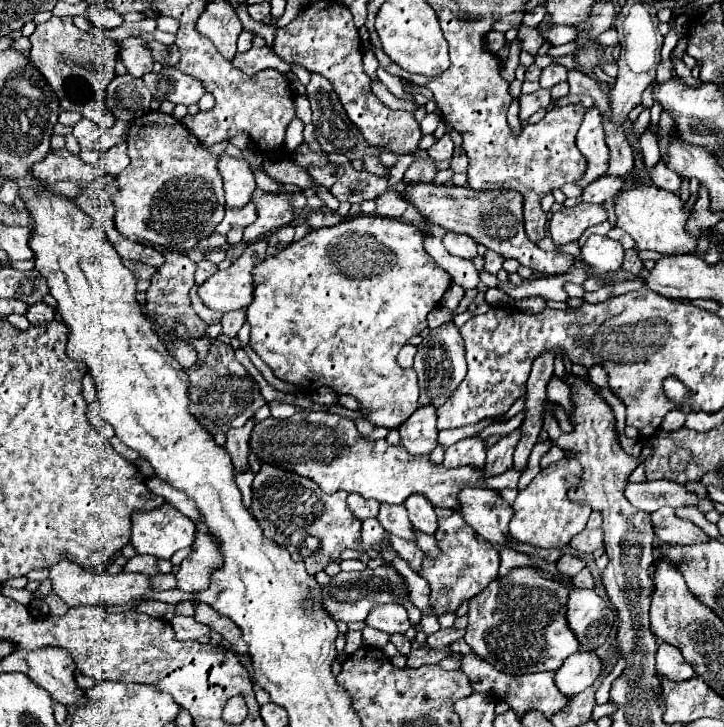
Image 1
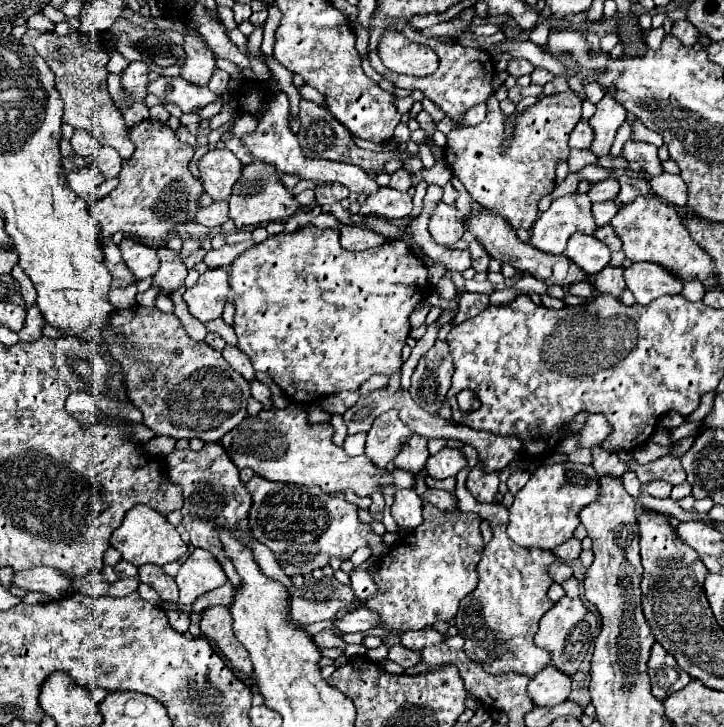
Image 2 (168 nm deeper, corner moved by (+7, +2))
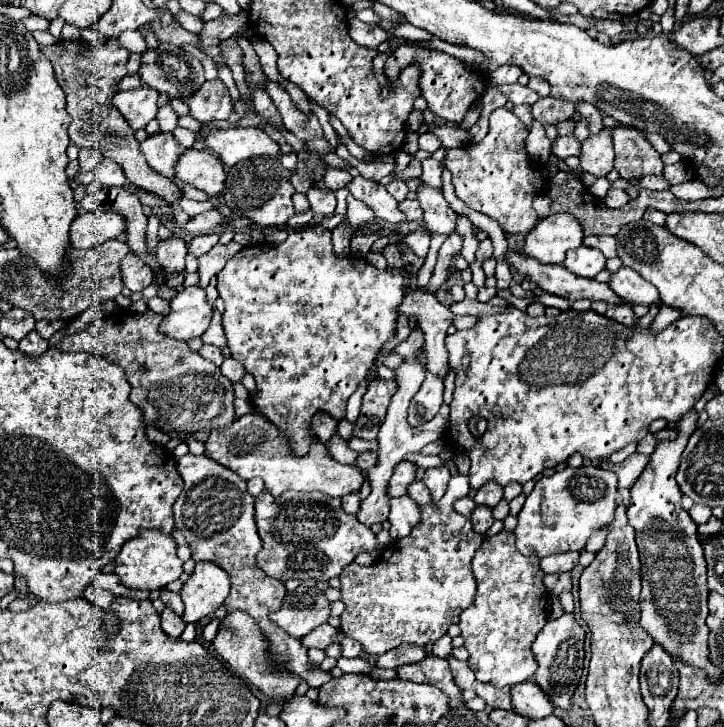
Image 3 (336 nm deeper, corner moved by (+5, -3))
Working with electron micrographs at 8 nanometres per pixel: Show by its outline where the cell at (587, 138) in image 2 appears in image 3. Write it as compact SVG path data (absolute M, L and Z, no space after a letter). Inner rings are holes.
M564 135L564 137L556 137L556 141L552 143L550 151L552 155L556 155L558 159L566 159L566 157L572 157L572 155L578 155L578 147L580 143L576 141L574 135Z

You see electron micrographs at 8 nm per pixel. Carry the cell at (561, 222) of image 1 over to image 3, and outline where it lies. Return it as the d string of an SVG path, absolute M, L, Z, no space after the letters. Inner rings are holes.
M570 213L550 215L536 223L536 227L524 239L524 255L534 257L540 263L562 265L568 249L582 245L582 227Z

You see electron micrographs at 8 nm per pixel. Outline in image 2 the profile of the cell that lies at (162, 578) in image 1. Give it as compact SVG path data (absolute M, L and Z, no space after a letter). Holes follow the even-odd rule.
M132 576L132 578L124 578L124 580L118 580L112 584L112 590L110 590L110 596L126 596L126 594L132 594L136 592L140 586L140 578L138 576Z

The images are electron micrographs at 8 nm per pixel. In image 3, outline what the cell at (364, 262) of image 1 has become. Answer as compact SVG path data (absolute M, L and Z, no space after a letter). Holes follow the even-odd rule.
M314 225L314 227L306 227L300 231L294 231L288 235L288 239L280 245L266 245L266 243L254 243L244 247L242 251L238 251L232 259L228 259L228 263L224 265L224 269L218 273L218 293L224 299L224 313L222 313L222 325L224 325L224 333L226 333L226 341L230 347L230 353L236 361L240 361L246 369L246 373L250 373L256 381L256 395L252 399L254 411L264 415L272 425L276 425L278 429L284 431L284 437L288 439L288 445L292 449L292 453L296 457L302 457L308 453L310 443L316 439L316 433L312 431L312 417L318 411L328 413L334 419L344 419L346 417L346 401L348 397L356 391L358 383L366 377L376 353L380 351L380 347L394 337L394 329L396 329L396 307L402 303L404 299L404 291L402 291L402 273L398 269L386 269L380 271L374 265L370 265L368 261L364 261L364 257L336 257L332 251L332 233L322 227L322 225Z

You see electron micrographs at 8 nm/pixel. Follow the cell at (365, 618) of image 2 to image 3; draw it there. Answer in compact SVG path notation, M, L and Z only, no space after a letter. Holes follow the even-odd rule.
M324 623L324 625L316 627L314 631L310 631L306 637L302 637L302 645L304 645L306 649L310 649L310 647L326 649L330 643L336 643L336 641L340 641L342 637L344 637L344 633L342 633L340 629L334 629L334 627L330 627L328 623Z

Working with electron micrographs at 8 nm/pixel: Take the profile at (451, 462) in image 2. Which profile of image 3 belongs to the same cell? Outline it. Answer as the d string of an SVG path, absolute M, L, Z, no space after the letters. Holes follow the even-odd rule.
M440 465L440 467L434 467L434 469L426 469L424 483L430 489L432 501L440 501L440 497L446 493L448 481L450 481L450 471L448 471L446 465Z

